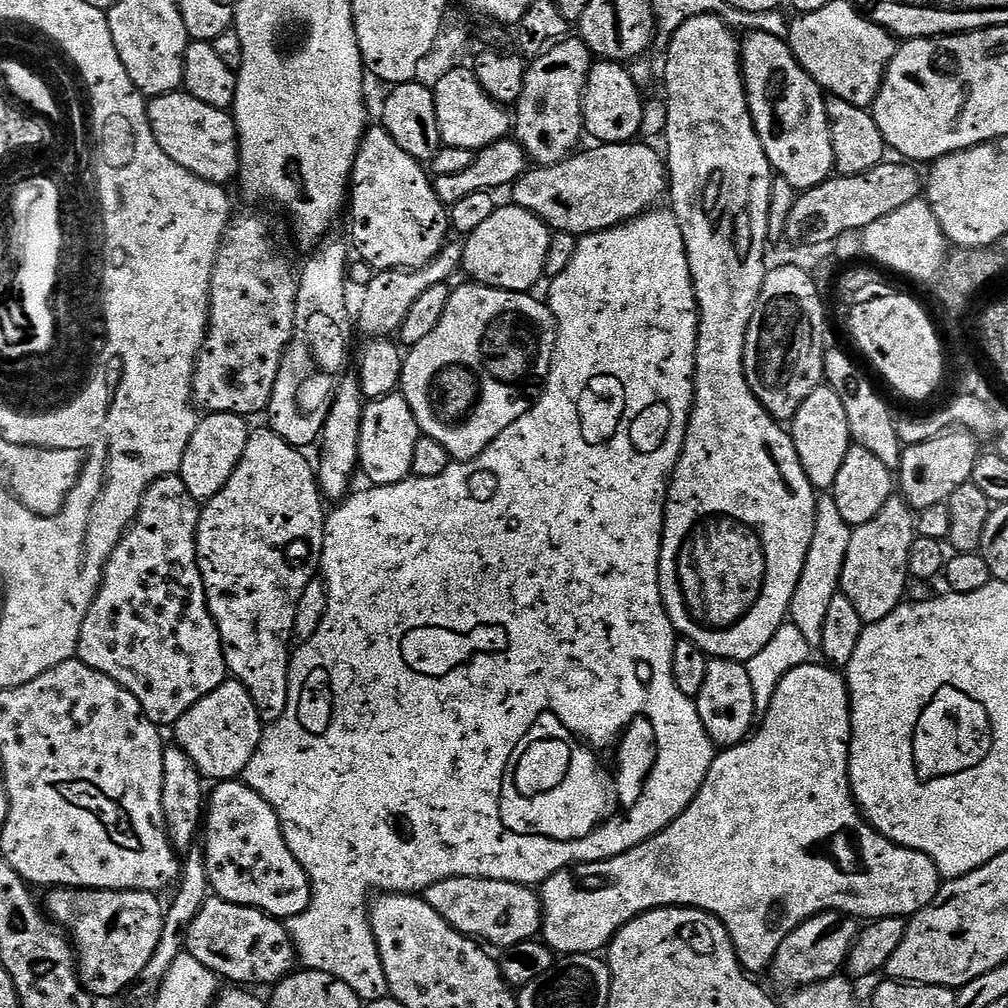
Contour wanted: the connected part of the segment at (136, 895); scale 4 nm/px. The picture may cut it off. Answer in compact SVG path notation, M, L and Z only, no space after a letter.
M53 888L47 893L48 904L46 912L53 924L59 926L70 937L70 943L78 957L78 975L80 983L83 984L88 995L93 998L99 996L116 996L120 991L131 989L132 985L139 980L142 970L146 970L146 962L154 958L154 950L158 950L158 938L162 938L162 926L164 925L165 905L160 904L161 897L155 892L139 892L138 890L126 890L125 892L115 892L114 890L94 890L93 888Z

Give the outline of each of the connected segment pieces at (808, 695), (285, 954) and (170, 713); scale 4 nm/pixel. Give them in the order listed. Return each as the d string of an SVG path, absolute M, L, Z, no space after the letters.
M824 662L814 663L804 663L783 676L774 690L768 708L762 712L762 719L754 735L742 744L717 751L704 779L704 785L698 790L690 806L686 806L686 810L678 814L678 818L674 818L670 826L666 826L657 836L651 836L646 842L634 846L628 852L593 864L577 864L563 868L561 872L556 872L549 880L544 881L538 892L540 905L544 907L543 943L557 954L596 954L607 949L617 932L621 932L631 920L637 920L645 912L652 912L655 908L696 908L719 920L720 925L728 931L732 945L736 947L740 967L745 973L756 974L752 972L760 972L763 968L765 971L771 965L778 946L782 946L786 937L812 916L823 912L845 912L846 915L857 917L864 922L881 920L887 916L911 918L936 897L942 877L936 869L935 862L918 850L903 848L901 844L894 844L885 839L880 832L875 832L857 808L848 781L848 751L852 741L852 709L848 703L848 682L835 667Z
M215 894L209 895L202 910L198 910L198 918L194 918L194 926L190 926L186 951L198 958L201 969L225 981L233 980L236 986L275 986L293 971L292 960L294 964L297 959L288 929L281 921L257 908L226 902Z
M178 474L158 478L158 482L154 482L148 487L140 503L136 519L128 525L128 530L118 542L118 546L114 546L114 550L108 555L108 561L104 567L104 577L100 579L100 588L96 591L94 602L82 622L82 630L76 647L76 656L83 664L106 674L114 682L118 682L118 686L130 690L130 694L134 694L134 698L138 698L138 706L142 706L146 718L150 718L150 722L157 726L175 725L176 720L182 718L182 714L186 714L186 710L190 710L190 706L194 706L202 698L206 698L206 694L218 690L218 686L222 686L222 682L229 679L230 676L224 661L220 635L208 609L206 590L196 557L196 531L201 511L201 505L190 494L190 490L186 490L186 482L182 482L182 478Z

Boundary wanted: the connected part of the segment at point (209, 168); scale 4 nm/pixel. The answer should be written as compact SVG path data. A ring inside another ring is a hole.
M183 90L151 97L147 105L150 130L154 130L158 146L178 166L211 184L224 186L227 180L237 179L240 142L236 139L236 122L225 109L206 106L206 102L198 102Z

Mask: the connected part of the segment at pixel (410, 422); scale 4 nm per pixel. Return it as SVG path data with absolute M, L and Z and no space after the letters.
M403 394L383 396L364 405L362 426L358 438L359 471L364 472L372 486L397 484L412 475L414 446L418 446L422 433Z

